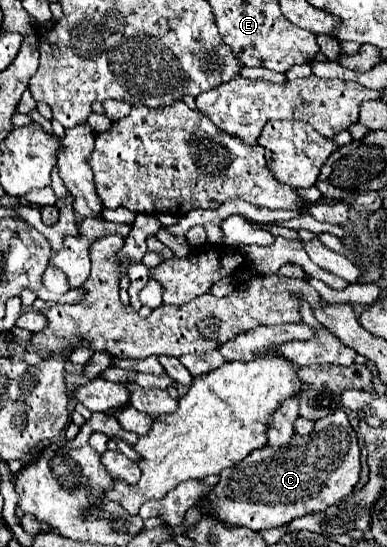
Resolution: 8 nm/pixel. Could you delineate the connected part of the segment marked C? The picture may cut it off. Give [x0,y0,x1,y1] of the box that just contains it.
[204,409,360,531]

